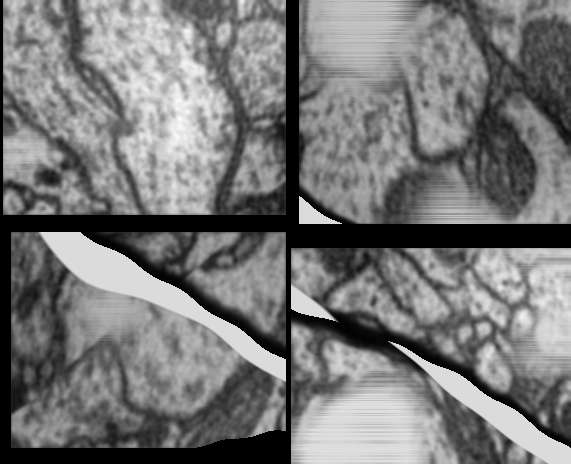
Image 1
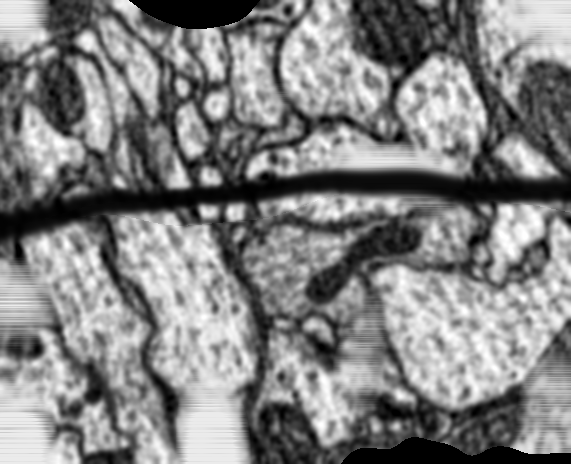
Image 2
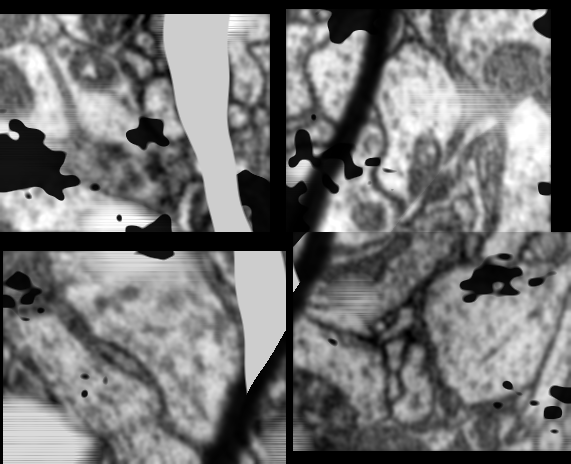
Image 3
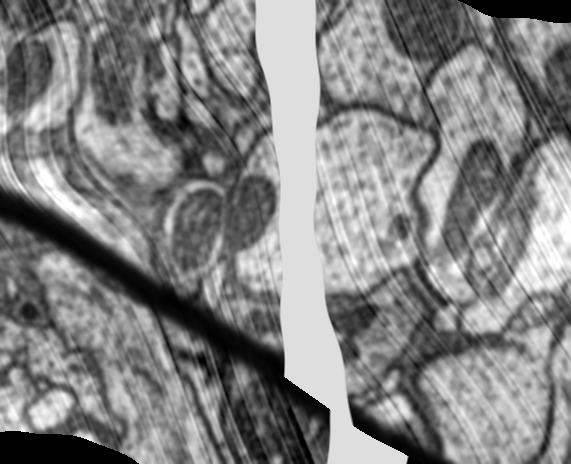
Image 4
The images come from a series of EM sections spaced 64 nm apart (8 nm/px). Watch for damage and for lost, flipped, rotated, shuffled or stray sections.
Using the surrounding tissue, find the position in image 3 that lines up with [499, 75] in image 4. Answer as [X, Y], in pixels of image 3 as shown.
[442, 77]

